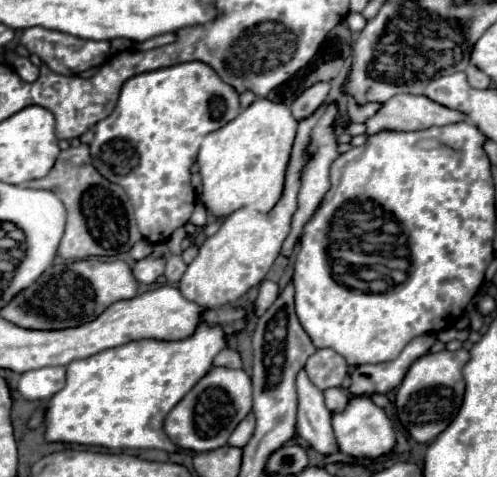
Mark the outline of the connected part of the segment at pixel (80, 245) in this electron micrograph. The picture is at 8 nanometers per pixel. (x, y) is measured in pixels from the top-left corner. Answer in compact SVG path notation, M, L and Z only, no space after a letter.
M89 145L69 147L61 151L53 169L45 177L27 181L25 185L33 189L55 191L55 195L59 195L59 199L63 201L67 209L67 229L57 251L63 259L113 257L131 251L137 239L141 239L141 235L137 235L135 213L127 193L95 171L89 155Z

